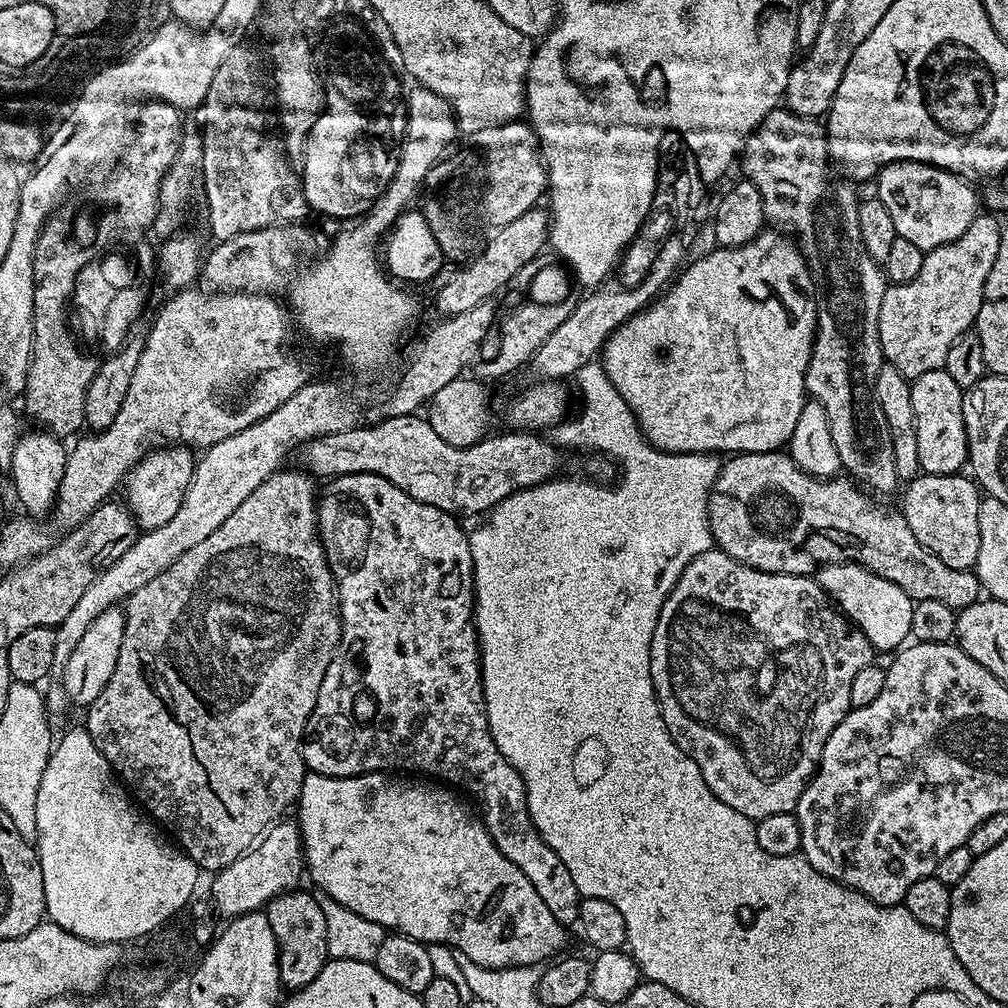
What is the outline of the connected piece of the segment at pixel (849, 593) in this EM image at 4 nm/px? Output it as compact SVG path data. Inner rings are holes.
M851 562L823 565L814 579L835 607L866 634L877 653L891 653L911 637L910 614L914 602L894 582L886 582L886 578Z

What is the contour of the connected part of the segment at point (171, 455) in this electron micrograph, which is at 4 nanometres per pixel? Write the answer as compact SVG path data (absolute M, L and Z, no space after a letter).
M184 446L154 448L145 452L144 457L128 472L122 485L122 493L124 492L125 496L123 499L141 529L166 526L166 522L174 518L178 506L182 506L182 498L186 494L186 486L190 486L194 467L194 456L191 454L193 455Z

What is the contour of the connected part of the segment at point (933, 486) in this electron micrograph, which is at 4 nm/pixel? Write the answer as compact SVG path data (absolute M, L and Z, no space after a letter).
M921 474L907 481L902 511L914 538L946 566L975 569L978 558L978 510L982 499L975 479L957 474Z

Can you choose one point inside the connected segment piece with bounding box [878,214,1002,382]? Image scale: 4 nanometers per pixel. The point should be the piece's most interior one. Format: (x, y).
(920, 320)

